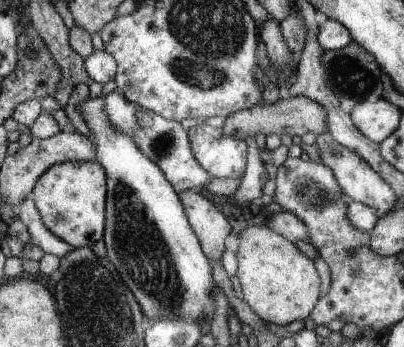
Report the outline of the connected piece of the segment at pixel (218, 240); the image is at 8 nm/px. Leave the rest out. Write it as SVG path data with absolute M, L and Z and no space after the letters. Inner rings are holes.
M182 192L186 216L210 262L221 262L224 240L232 230L226 216L201 192Z

